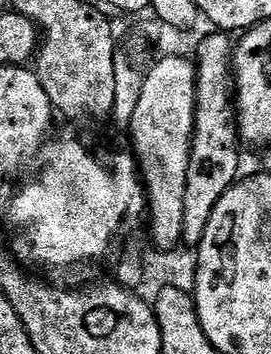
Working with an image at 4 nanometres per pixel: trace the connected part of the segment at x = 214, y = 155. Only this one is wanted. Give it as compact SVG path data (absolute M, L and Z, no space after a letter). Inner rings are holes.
M210 32L206 39L198 46L196 69L198 83L196 84L196 116L194 117L194 139L190 145L190 167L186 172L186 191L184 192L184 228L182 242L197 247L204 236L204 228L208 228L208 220L212 216L212 208L228 192L228 188L239 181L238 174L238 119L236 117L236 102L232 97L232 41L231 35L226 32Z

